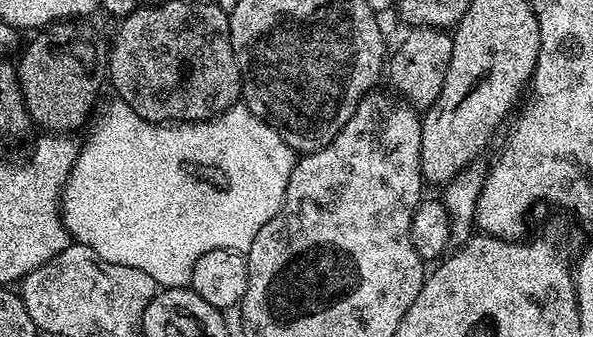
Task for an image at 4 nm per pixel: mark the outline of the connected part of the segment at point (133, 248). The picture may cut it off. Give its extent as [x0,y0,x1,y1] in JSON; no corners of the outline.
[62,101,296,287]

